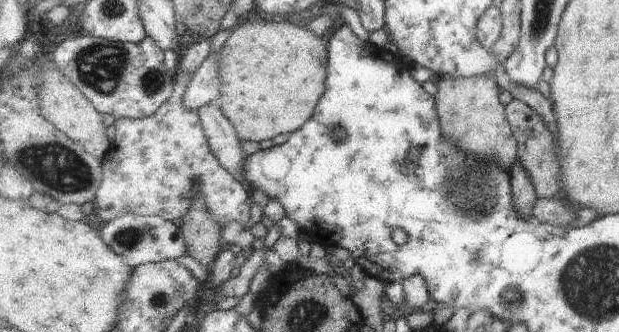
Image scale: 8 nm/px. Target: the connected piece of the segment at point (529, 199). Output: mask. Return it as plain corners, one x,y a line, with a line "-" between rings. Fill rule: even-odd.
514,164
511,168
511,190
519,215
525,220
534,219
533,207
539,200
531,175
521,164

